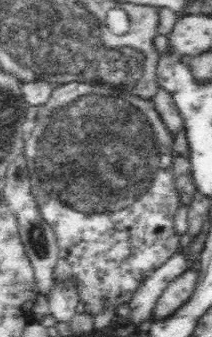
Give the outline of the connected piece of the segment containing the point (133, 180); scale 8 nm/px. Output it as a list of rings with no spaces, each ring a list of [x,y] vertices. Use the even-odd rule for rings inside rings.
[[[71,81],[71,83],[61,84],[54,88],[49,99],[39,107],[37,116],[38,123],[34,126],[30,138],[21,141],[20,144],[27,152],[27,175],[30,178],[30,190],[31,195],[34,196],[35,206],[39,208],[41,219],[52,227],[59,246],[52,278],[56,283],[70,283],[78,295],[78,300],[85,305],[84,312],[89,315],[97,315],[117,305],[129,304],[143,280],[181,247],[181,235],[175,229],[175,213],[181,206],[177,180],[175,180],[175,150],[173,150],[175,149],[175,132],[167,127],[167,122],[159,114],[152,98],[143,98],[143,95],[135,94],[125,85],[117,86],[101,81]]]

